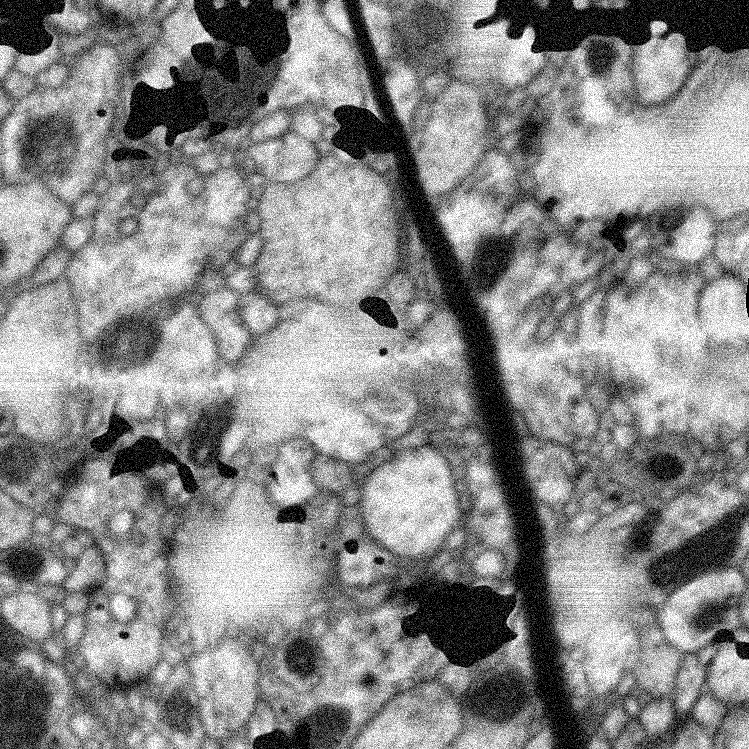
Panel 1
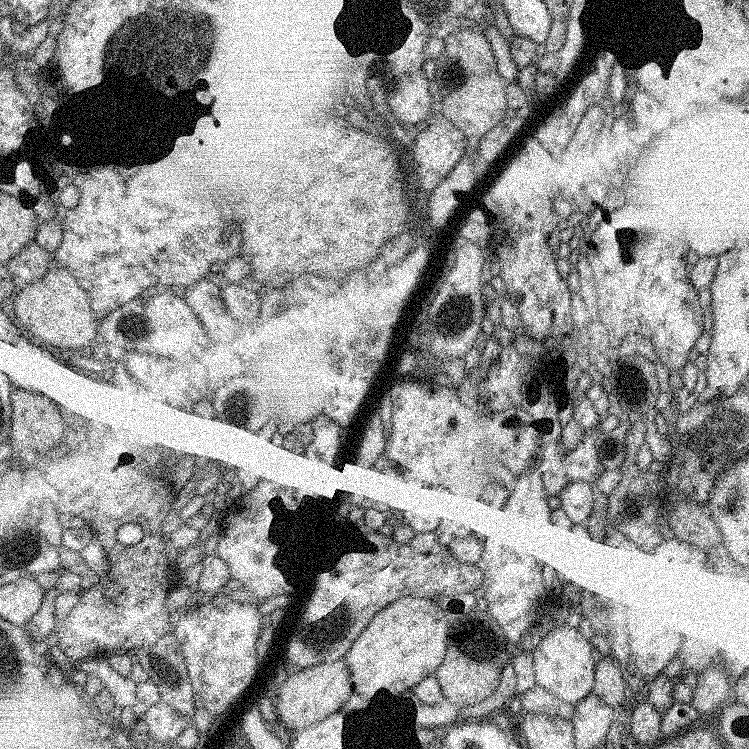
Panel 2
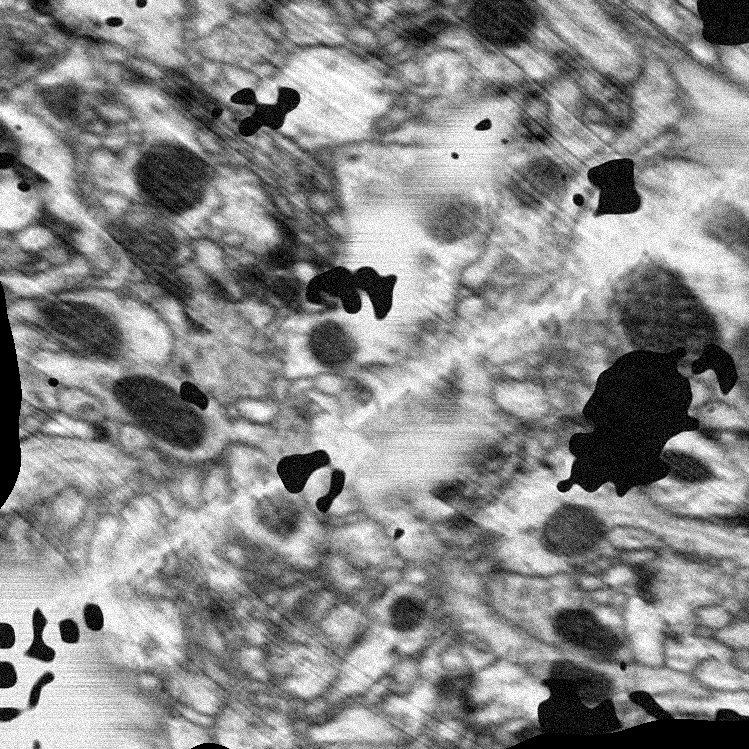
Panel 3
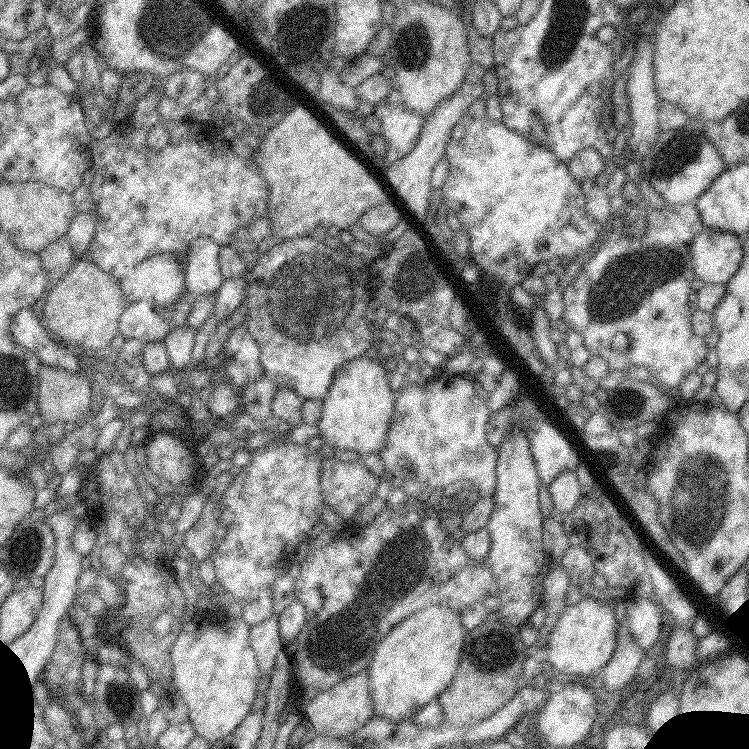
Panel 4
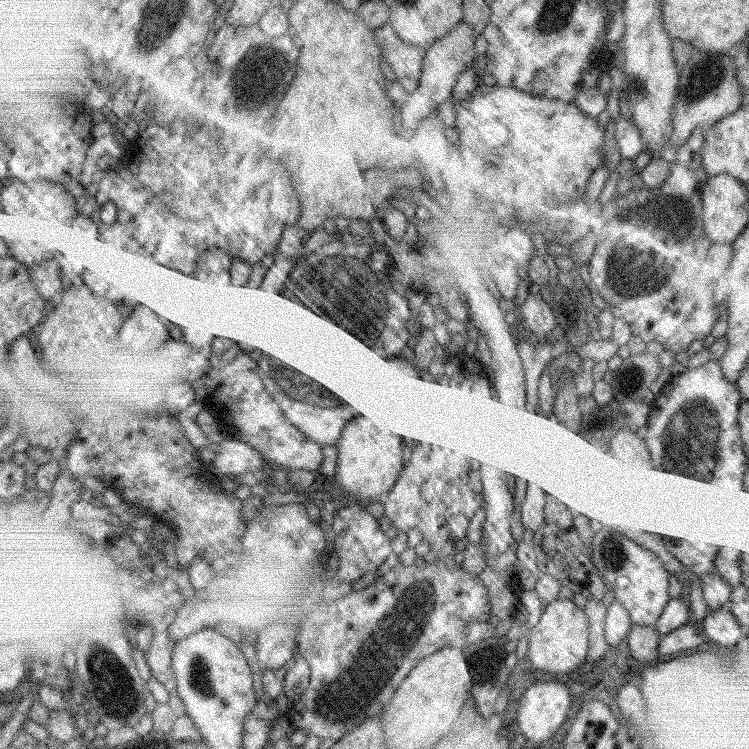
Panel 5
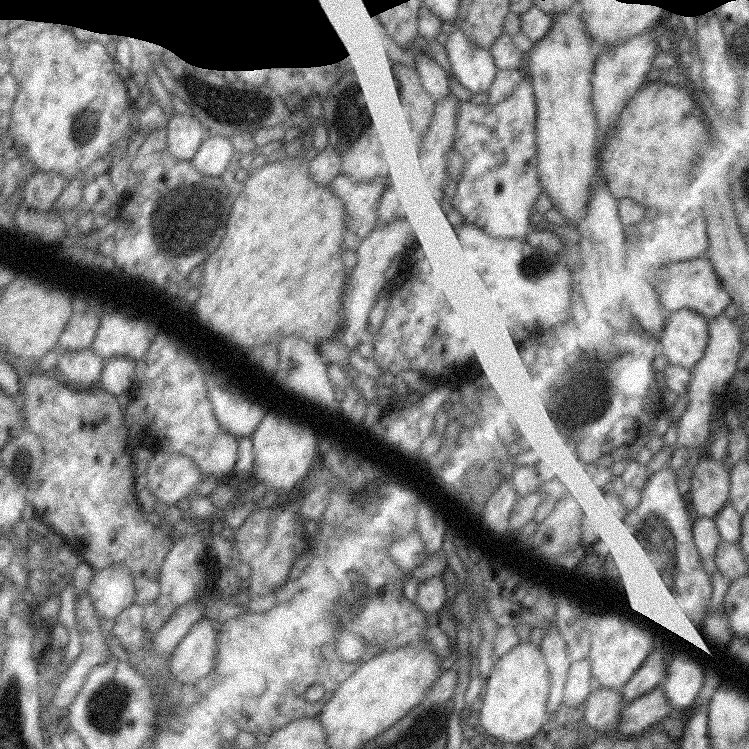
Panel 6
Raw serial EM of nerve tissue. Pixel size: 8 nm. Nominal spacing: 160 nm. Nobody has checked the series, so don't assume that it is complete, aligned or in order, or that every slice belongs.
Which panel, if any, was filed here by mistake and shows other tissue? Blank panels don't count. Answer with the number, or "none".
3

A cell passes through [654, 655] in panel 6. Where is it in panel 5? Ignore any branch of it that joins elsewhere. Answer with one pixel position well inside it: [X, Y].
[675, 616]

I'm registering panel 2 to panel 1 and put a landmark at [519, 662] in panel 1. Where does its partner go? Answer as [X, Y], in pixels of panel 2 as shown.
[489, 613]

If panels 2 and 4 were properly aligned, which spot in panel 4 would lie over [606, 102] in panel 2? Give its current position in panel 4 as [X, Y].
[624, 111]

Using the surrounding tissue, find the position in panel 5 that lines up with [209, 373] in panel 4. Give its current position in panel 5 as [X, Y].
[219, 429]

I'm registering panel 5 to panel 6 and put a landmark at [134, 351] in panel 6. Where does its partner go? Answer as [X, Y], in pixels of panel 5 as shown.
[190, 366]

